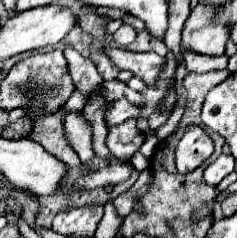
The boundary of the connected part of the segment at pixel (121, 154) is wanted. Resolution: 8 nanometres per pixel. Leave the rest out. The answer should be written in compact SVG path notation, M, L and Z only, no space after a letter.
M125 120L123 124L107 128L105 144L119 160L129 160L135 152L139 152L143 142L145 134L137 128L137 120Z

